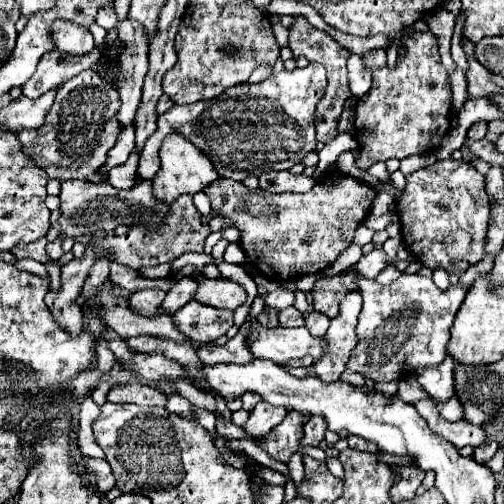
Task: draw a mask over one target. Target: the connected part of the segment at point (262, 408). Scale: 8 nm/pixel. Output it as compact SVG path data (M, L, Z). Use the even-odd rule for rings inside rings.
M259 401L255 405L255 409L251 411L249 421L243 425L245 431L253 437L263 437L265 433L269 433L275 425L279 425L283 419L287 417L287 409L285 407L269 407L267 401Z

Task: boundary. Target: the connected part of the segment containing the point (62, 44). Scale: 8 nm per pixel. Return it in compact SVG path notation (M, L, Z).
M55 21L53 41L57 49L61 49L63 53L73 53L73 55L85 55L95 49L95 41L89 29L73 21Z

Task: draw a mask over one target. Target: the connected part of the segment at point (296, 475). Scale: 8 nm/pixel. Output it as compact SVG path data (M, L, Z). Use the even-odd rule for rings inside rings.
M301 451L293 454L287 463L289 474L295 482L296 488L299 486L300 482L304 476L304 466L302 462Z

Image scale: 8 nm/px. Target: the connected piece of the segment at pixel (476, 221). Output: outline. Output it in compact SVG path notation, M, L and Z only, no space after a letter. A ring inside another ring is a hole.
M445 159L441 163L407 175L407 185L403 195L395 203L395 211L399 215L401 235L407 251L415 261L423 263L425 267L429 269L441 267L449 275L463 275L471 265L483 259L485 237L489 227L489 197L485 193L485 177L479 175L473 165ZM457 227L473 235L473 245L465 259L453 261L445 253L443 241Z

